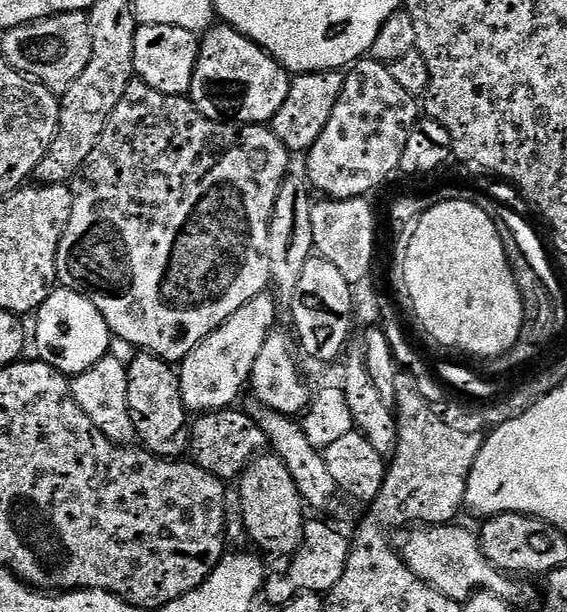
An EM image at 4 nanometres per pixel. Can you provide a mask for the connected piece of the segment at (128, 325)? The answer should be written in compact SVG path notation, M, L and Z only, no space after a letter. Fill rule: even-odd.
M130 82L120 104L116 104L92 156L86 161L82 187L77 187L72 216L58 245L58 282L65 289L84 294L88 300L92 300L92 304L96 304L104 316L113 337L122 338L128 345L147 354L155 354L165 362L181 363L210 333L224 325L238 309L271 285L270 221L280 188L291 173L290 158L291 151L274 135L269 125L214 122L205 118L189 97L161 94L143 82Z

